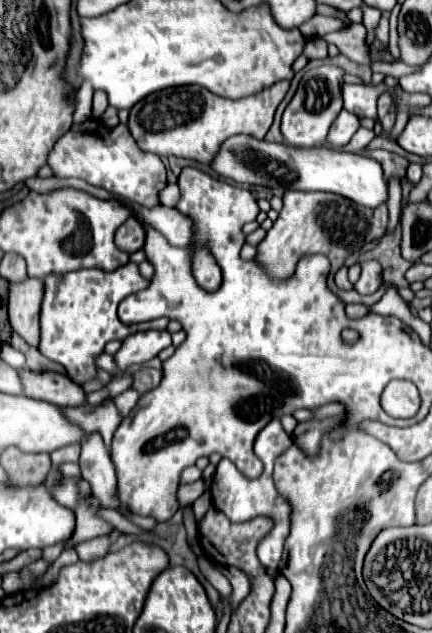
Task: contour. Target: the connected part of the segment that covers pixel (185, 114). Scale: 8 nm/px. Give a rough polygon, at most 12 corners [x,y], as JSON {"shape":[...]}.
{"shape":[[289,81],[233,101],[169,87],[131,109],[143,151],[209,163],[263,139]]}

